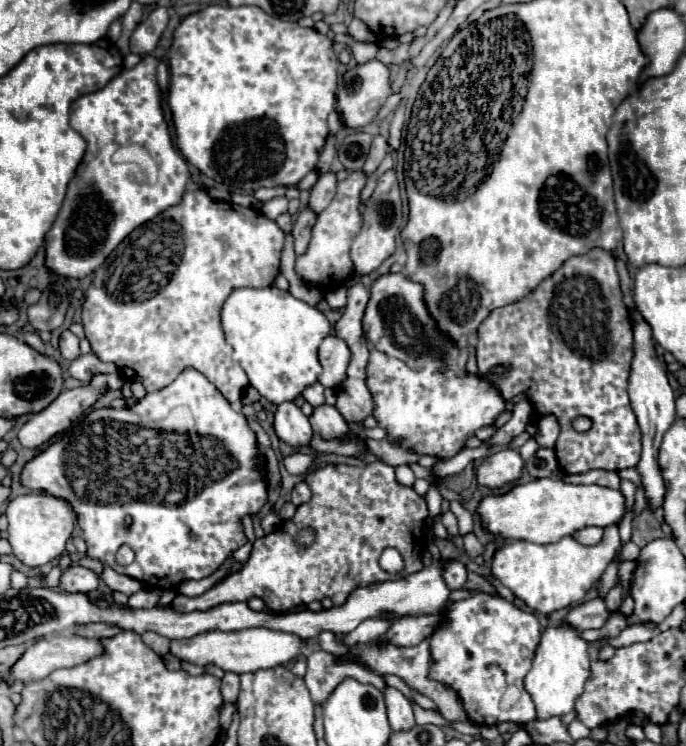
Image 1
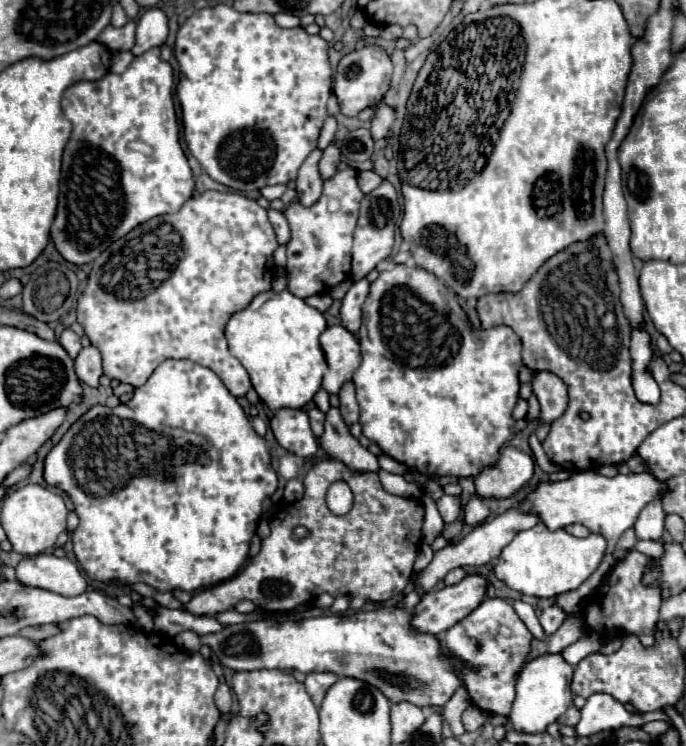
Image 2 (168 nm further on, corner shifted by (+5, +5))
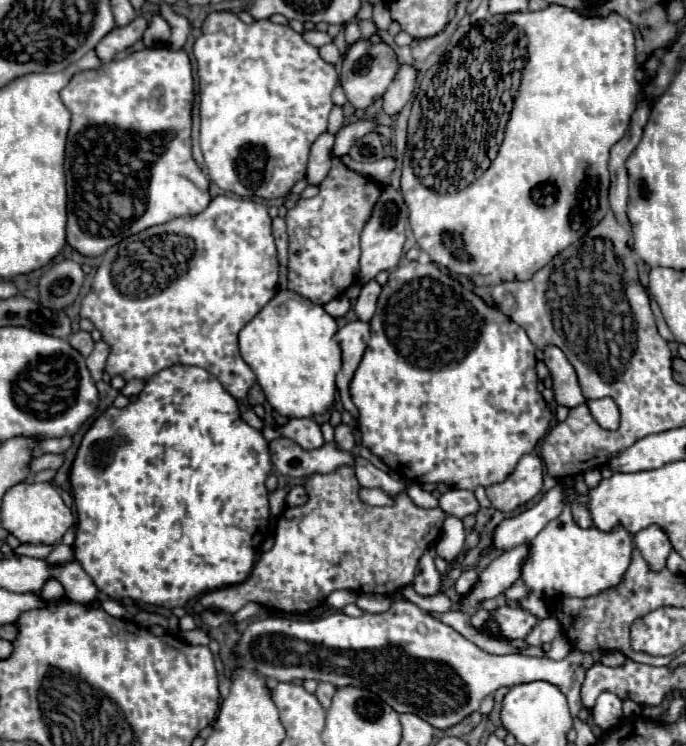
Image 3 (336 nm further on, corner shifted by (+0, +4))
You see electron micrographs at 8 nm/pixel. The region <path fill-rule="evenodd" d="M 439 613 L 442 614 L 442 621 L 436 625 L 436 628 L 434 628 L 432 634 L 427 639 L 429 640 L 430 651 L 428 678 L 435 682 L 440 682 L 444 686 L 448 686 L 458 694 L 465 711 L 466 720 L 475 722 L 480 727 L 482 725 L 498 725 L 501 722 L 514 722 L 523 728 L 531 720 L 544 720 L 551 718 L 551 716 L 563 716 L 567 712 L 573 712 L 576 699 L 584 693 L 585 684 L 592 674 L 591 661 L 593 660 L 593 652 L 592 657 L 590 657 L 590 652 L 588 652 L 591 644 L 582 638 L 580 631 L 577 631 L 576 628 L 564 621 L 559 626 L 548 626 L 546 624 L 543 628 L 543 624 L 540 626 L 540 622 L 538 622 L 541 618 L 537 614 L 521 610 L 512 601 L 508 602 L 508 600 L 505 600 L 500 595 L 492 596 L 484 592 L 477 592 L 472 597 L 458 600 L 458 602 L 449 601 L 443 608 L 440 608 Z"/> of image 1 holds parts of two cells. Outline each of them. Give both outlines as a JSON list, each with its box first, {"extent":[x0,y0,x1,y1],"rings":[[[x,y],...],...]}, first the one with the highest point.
[{"extent":[428,592,541,728],"rings":[[[477,592],[464,600],[449,601],[439,613],[442,621],[436,625],[428,637],[430,663],[428,678],[448,686],[458,696],[465,711],[465,718],[482,725],[498,725],[501,722],[514,722],[522,728],[527,722],[537,719],[534,702],[524,688],[524,678],[532,667],[536,647],[541,640],[540,616],[521,610],[512,601],[508,602],[500,595]]]},{"extent":[524,621,593,720],"rings":[[[564,621],[559,626],[546,624],[542,628],[532,667],[524,678],[524,688],[535,704],[537,719],[544,720],[573,712],[576,699],[584,693],[585,684],[592,674],[593,652],[590,657],[588,648],[591,648],[591,644],[582,638],[580,631]]]}]

